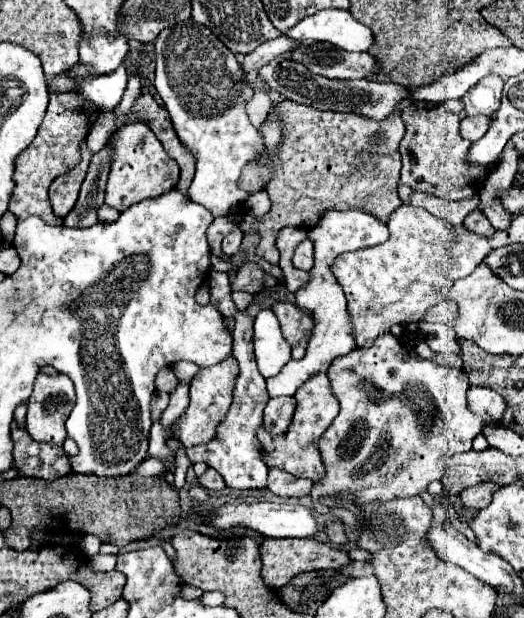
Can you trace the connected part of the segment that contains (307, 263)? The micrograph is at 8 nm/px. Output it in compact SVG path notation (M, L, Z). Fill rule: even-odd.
M304 239L298 247L296 247L296 253L294 253L294 267L296 269L304 269L304 271L310 271L310 267L314 265L314 243L310 239Z

